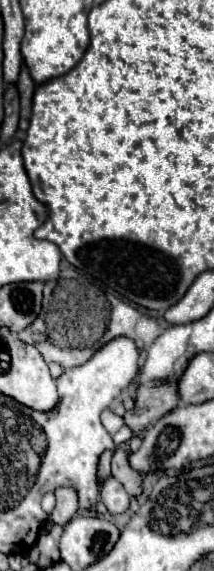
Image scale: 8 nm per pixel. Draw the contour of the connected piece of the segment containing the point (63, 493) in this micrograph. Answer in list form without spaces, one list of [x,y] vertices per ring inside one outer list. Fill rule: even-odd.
[[[70,485],[60,487],[58,491],[54,491],[54,495],[56,495],[56,507],[48,515],[46,529],[50,529],[54,523],[66,525],[78,511],[78,493],[74,487],[70,487]]]

